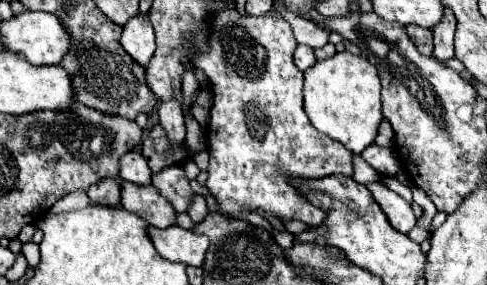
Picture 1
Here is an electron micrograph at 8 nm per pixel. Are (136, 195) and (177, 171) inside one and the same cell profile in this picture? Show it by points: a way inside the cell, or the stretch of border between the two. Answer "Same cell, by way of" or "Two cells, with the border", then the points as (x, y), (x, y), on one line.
Two cells, with the border (152, 185), (161, 196), (164, 196), (164, 199), (168, 200), (168, 203), (171, 203), (172, 209), (177, 214)

